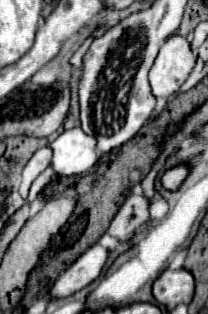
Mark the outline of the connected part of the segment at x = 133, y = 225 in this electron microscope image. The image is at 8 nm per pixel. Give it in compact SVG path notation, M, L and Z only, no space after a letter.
M131 193L117 215L113 217L107 233L119 241L131 241L135 231L149 221L149 199L145 195Z

